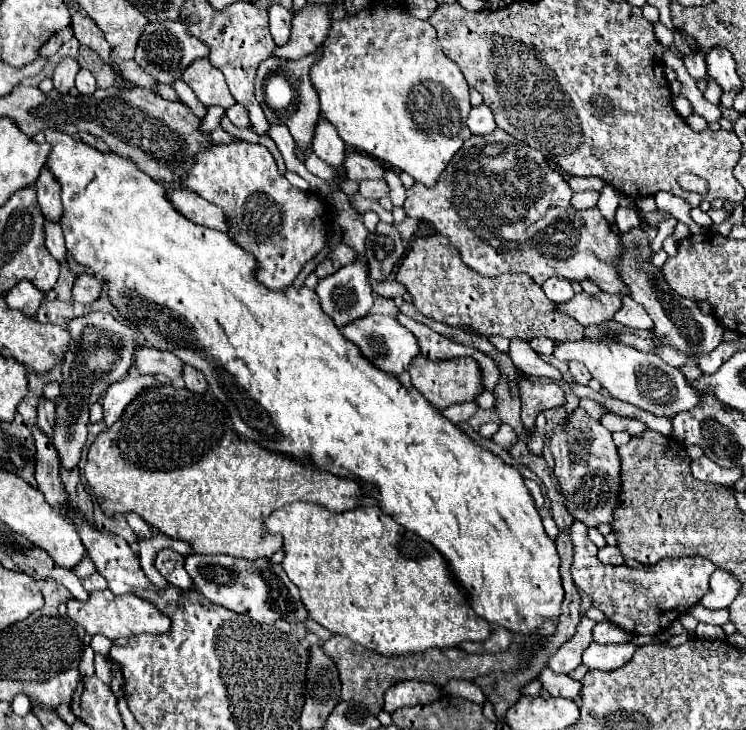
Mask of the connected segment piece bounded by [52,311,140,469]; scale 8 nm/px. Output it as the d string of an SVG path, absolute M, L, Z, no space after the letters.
M106 311L88 313L84 317L72 319L68 323L70 343L62 361L62 385L60 399L56 401L56 423L52 431L52 443L60 459L60 467L74 469L78 467L82 447L86 443L86 427L90 423L90 405L96 403L108 389L110 383L120 381L128 375L134 365L134 353L140 347L134 325L124 325L116 321Z

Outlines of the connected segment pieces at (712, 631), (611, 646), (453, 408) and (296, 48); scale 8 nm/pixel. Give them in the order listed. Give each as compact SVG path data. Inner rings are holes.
M698 623L696 637L700 637L700 639L724 639L724 631L720 627L716 627L716 625Z
M632 641L626 643L592 643L584 651L584 665L588 669L612 671L626 665L638 647Z
M474 402L467 404L454 404L450 405L450 407L446 407L446 409L442 409L442 415L444 415L446 419L457 424L467 421L469 416L472 415L472 410L475 413L475 408L477 410L478 407Z
M328 3L328 5L306 5L302 11L298 11L298 15L294 15L294 21L292 21L290 41L282 47L276 47L274 55L280 59L300 59L300 57L314 53L322 45L322 41L326 39L326 31L330 31L330 21L332 21L330 19L330 7L332 7L332 3Z

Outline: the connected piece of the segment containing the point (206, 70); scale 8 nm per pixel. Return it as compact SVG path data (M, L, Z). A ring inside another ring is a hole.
M206 57L192 61L186 71L182 73L182 81L196 93L196 97L206 105L220 105L230 107L234 105L234 97L230 95L224 75L216 69Z

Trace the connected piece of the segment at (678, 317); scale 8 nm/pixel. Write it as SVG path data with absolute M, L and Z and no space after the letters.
M636 227L628 233L622 233L620 239L624 243L626 253L622 255L618 269L622 271L622 279L626 279L626 283L630 283L632 299L638 301L640 305L644 305L648 315L654 319L654 323L656 323L654 335L660 337L660 343L672 345L678 351L688 353L688 355L704 355L704 353L714 351L722 343L724 327L718 323L718 319L714 319L714 315L704 315L696 303L682 299L674 291L670 291L668 283L662 279L660 269L650 263L652 251L650 251L646 231L642 227Z

